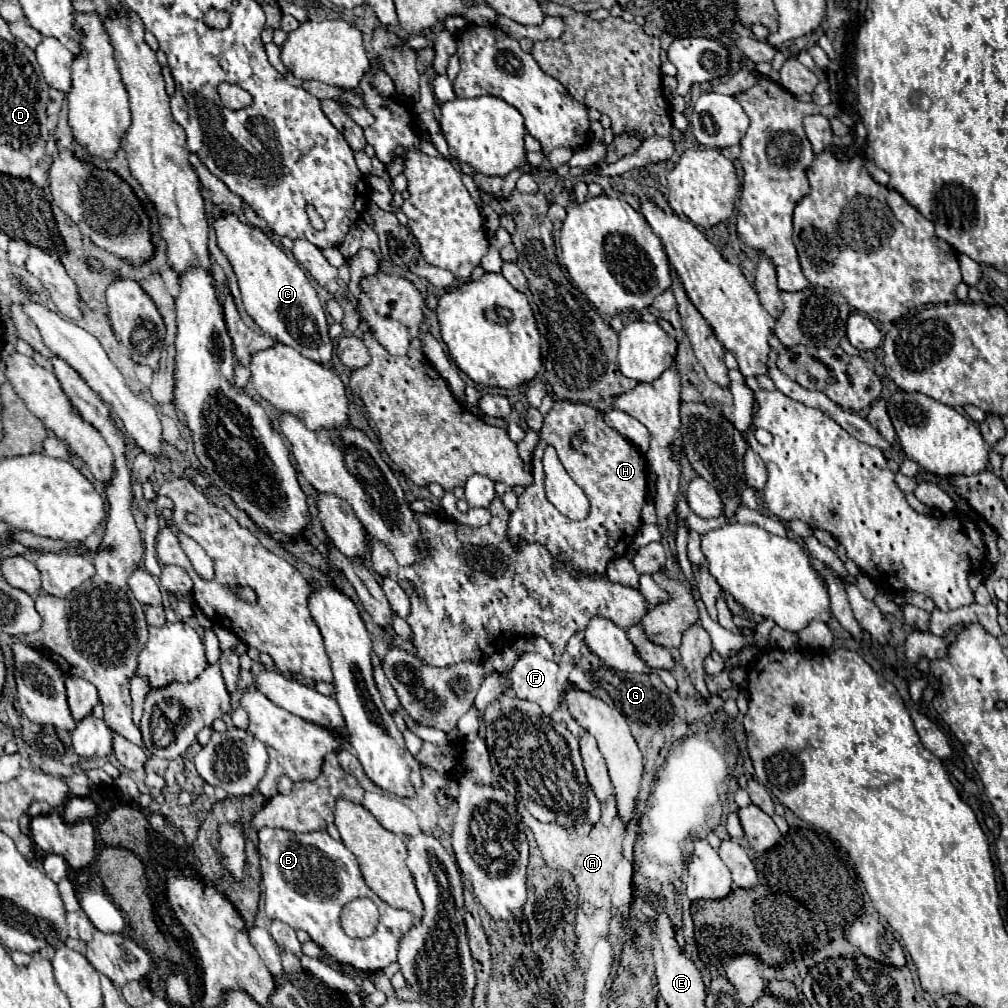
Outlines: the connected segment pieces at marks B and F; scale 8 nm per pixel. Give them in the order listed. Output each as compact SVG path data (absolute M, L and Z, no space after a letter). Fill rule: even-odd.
M262 828L258 838L264 906L270 920L280 920L294 930L300 928L308 932L336 962L362 972L378 972L396 960L398 940L414 924L414 916L406 910L388 906L366 886L352 852L340 840L334 840L326 830L294 834L282 828ZM356 898L368 898L380 910L380 924L368 938L350 938L342 930L340 912L344 904Z
M522 654L510 670L510 680L520 700L536 702L546 716L556 710L562 696L558 664L540 654Z

